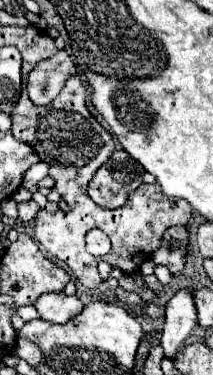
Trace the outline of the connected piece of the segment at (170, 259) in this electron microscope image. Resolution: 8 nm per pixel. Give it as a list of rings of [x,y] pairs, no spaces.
[[[172,226],[168,234],[162,238],[162,246],[152,254],[152,260],[156,264],[168,266],[172,276],[178,276],[184,270],[184,254],[188,246],[188,230],[186,226]]]

